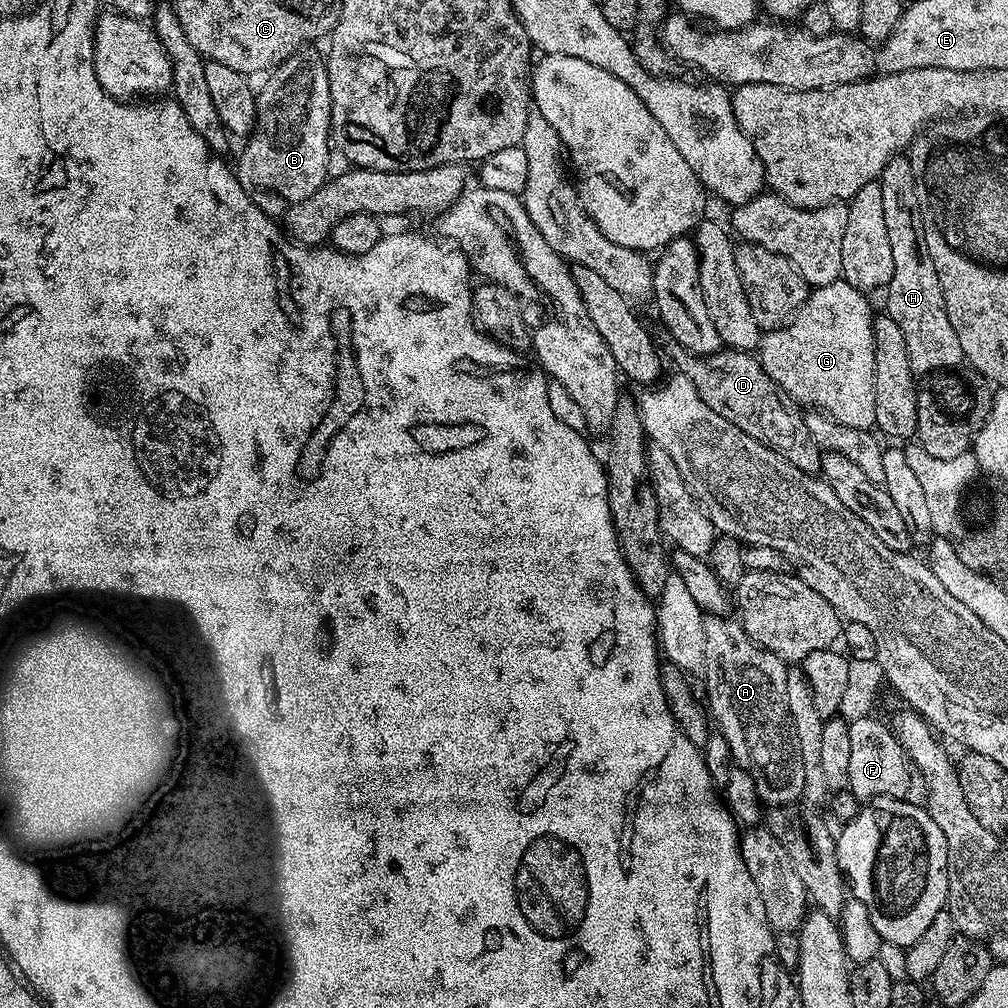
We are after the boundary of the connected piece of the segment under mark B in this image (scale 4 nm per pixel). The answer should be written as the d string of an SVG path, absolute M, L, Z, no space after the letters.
M301 50L288 56L279 68L267 73L264 85L259 86L256 95L256 124L251 135L243 141L244 149L234 162L238 182L248 193L273 192L285 200L285 205L302 203L314 190L318 190L329 179L328 148L330 152L330 129L332 127L332 99L328 69L323 55Z

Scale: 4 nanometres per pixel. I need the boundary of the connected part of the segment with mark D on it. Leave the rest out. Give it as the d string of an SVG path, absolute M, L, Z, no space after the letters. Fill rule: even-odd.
M672 342L669 345L668 352L673 362L680 367L677 369L688 376L690 382L694 382L698 398L702 398L702 402L706 402L714 414L722 414L726 422L750 434L750 438L762 442L767 448L776 449L786 458L786 462L798 470L809 474L821 471L822 449L814 442L814 438L810 438L804 416L795 412L797 409L785 399L755 355L721 350L712 356L693 356L678 343Z

